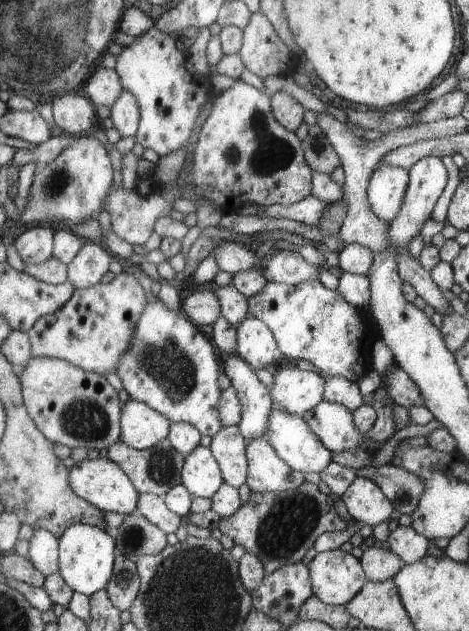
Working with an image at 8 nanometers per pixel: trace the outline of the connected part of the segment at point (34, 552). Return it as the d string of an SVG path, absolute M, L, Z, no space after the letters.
M44 529L33 531L28 544L29 550L26 558L42 575L59 573L59 543L53 533Z

